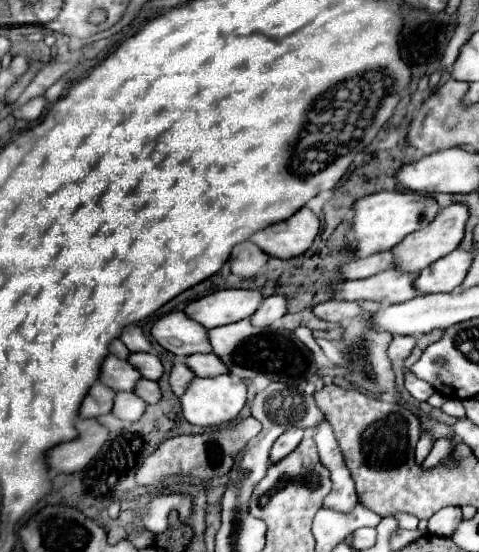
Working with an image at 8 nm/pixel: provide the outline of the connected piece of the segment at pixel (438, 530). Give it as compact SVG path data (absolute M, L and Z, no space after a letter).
M448 506L441 508L429 518L429 534L433 536L451 536L455 530L455 524L459 524L463 519L460 507Z

